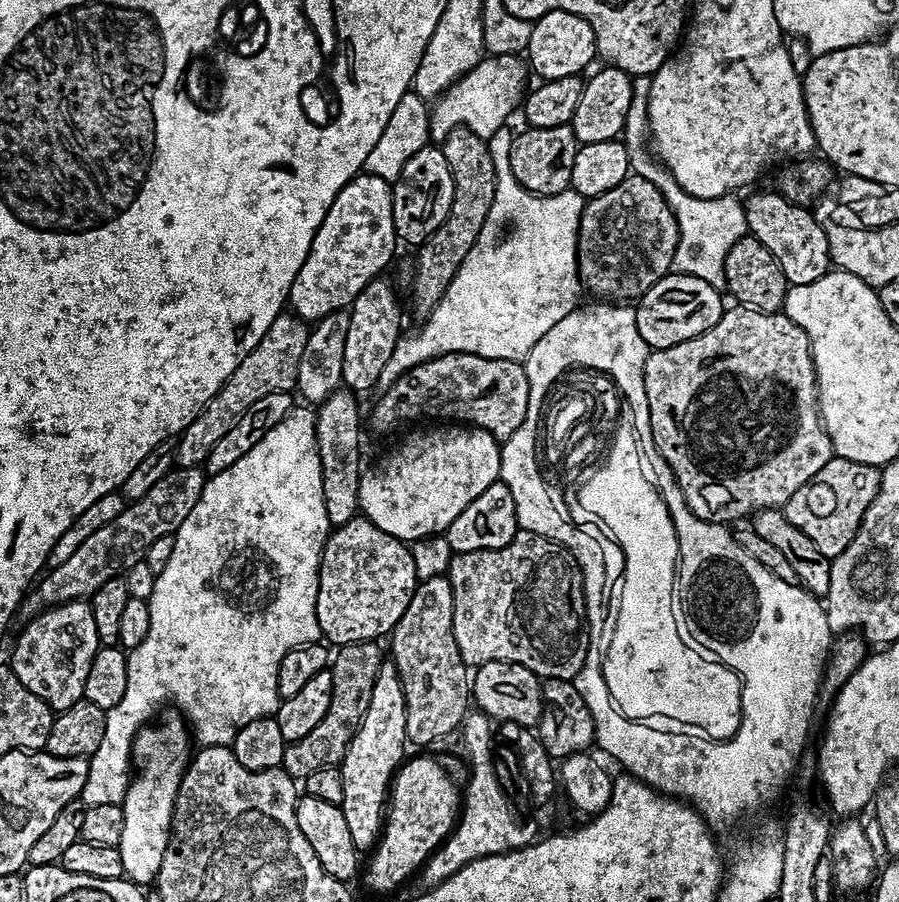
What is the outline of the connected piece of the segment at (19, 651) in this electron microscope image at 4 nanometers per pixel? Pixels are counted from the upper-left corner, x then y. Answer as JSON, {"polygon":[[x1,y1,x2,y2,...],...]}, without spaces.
{"polygon":[[87,599,48,606,43,611,17,638,12,648,10,667,18,682,22,682,30,694,38,694,42,702,52,707,53,713,59,714,84,700,86,674,90,674,90,662,94,662,94,654,102,645,98,626,94,626,92,606]]}

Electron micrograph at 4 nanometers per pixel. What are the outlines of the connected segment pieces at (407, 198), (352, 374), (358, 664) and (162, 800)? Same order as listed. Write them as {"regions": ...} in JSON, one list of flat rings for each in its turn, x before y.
{"regions":[[[427,146,414,154,402,166,400,177,392,184,392,213,394,230,401,241,419,246,442,226,446,214,450,214,450,202,454,198,454,178,444,157,443,147]],[[384,278,370,281,352,299,348,321,350,330,346,330,346,354,342,354,342,384,345,389,361,394,379,382,384,367,396,356,396,343,402,339,400,304,396,301,395,290]],[[364,640,361,644,346,644,334,656,332,672,332,697,326,710,326,718,306,734,306,738,291,741,284,750,283,769,294,778,309,776,314,770,339,765,346,750,360,728,362,718,370,706,370,694,374,690,374,678,382,663,379,643]],[[144,726,141,727,140,733,136,735,136,739,132,745,132,756,134,757,134,764,140,767,140,777,133,779,128,786,128,793,124,795,124,803,122,805,124,810,124,821,122,822,122,838,120,839,120,843,118,845,120,853,122,854,122,866,124,867,124,876,127,879,131,880,133,884,138,884,141,886,148,886,153,883,156,879,156,875,160,872,160,867,162,866,162,858,166,854,166,850,168,849,168,837,172,831,172,814,176,811,176,795,178,794,178,790,180,789,180,777,184,775,184,769,190,760,190,751,188,752,188,740,190,744,190,736,187,731,184,732,180,728,156,728,151,732,151,727]]]}

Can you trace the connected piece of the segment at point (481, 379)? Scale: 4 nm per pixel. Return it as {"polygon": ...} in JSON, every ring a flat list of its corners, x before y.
{"polygon":[[451,352,411,365,405,376,392,384,392,389,372,408,372,428,376,432,392,432,407,420,429,416,432,422,467,422,486,430,504,441,522,426,528,409,530,388,523,363,519,360,482,358,478,354]]}

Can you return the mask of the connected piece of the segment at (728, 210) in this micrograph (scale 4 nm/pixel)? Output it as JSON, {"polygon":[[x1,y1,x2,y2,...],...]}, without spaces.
{"polygon":[[653,162,646,169,646,175,666,198,676,224,680,227,680,241,674,250,671,271,681,276,702,278,702,282,718,290,723,289,726,254,730,252,730,246,734,246,734,242,741,240,748,232,741,201,736,201,737,197,732,194,718,198,694,198,694,194,686,194,686,190,674,182,668,169,659,162]]}

